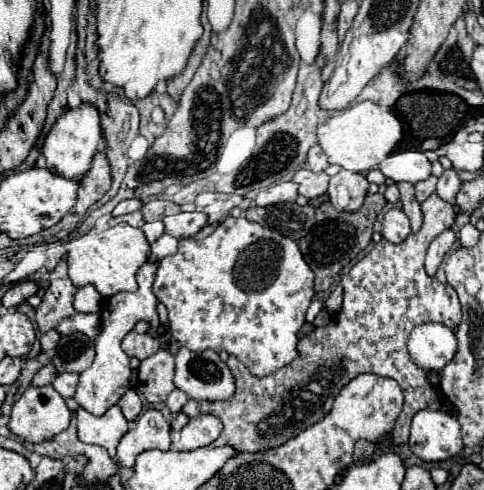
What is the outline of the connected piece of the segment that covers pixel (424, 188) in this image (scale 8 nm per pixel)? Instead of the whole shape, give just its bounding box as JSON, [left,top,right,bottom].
[416,176,436,202]

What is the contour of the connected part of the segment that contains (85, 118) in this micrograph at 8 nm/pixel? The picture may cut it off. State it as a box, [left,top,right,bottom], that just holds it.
[42,104,104,178]

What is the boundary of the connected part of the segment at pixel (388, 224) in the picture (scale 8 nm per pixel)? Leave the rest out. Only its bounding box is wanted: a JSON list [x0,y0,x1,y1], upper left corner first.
[382,208,410,242]

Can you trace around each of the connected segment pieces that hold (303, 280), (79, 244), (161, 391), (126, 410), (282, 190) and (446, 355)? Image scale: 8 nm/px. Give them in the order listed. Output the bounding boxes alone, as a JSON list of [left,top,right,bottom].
[[152,216,314,378],[64,222,150,300],[138,350,176,404],[120,390,142,422],[256,182,298,206],[408,322,456,372]]

